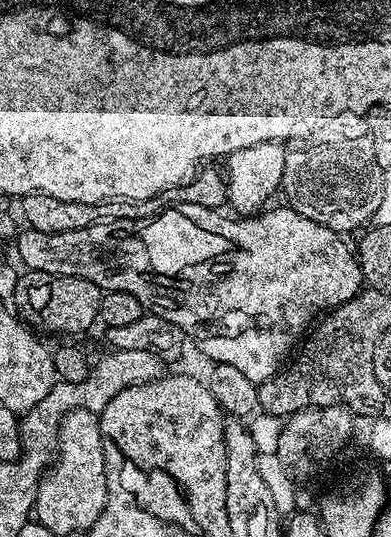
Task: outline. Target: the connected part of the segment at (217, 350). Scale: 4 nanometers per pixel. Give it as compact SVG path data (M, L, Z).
M181 204L180 208L170 208L174 210L163 209L149 220L139 217L114 218L111 222L99 220L93 222L88 228L76 228L76 232L49 234L26 228L17 235L16 244L18 244L19 256L26 261L24 264L26 270L59 274L65 278L83 278L96 284L104 292L112 290L128 292L128 296L136 296L136 300L140 300L143 311L164 317L178 325L183 330L185 337L191 343L194 341L211 358L209 360L211 363L232 364L239 372L244 372L244 376L248 376L248 380L260 383L268 381L271 376L283 369L284 363L291 357L292 351L295 349L294 341L298 337L301 339L307 333L308 327L319 315L333 310L342 302L352 300L364 286L362 269L358 266L357 257L352 253L351 247L350 250L346 247L346 242L342 239L345 237L339 231L324 228L320 224L316 224L316 220L308 220L308 216L300 216L300 212L290 209L289 205L281 205L275 210L263 209L253 216L225 218L221 209L209 210L200 204Z

